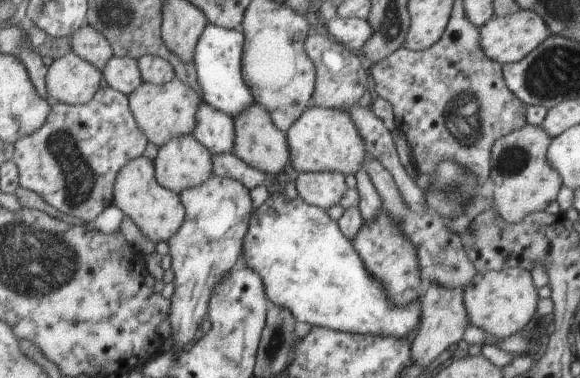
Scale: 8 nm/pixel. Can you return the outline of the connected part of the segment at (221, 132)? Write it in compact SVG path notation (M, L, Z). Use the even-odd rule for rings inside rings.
M203 99L197 108L197 122L191 134L208 147L212 155L232 152L234 137L232 118L209 106Z

